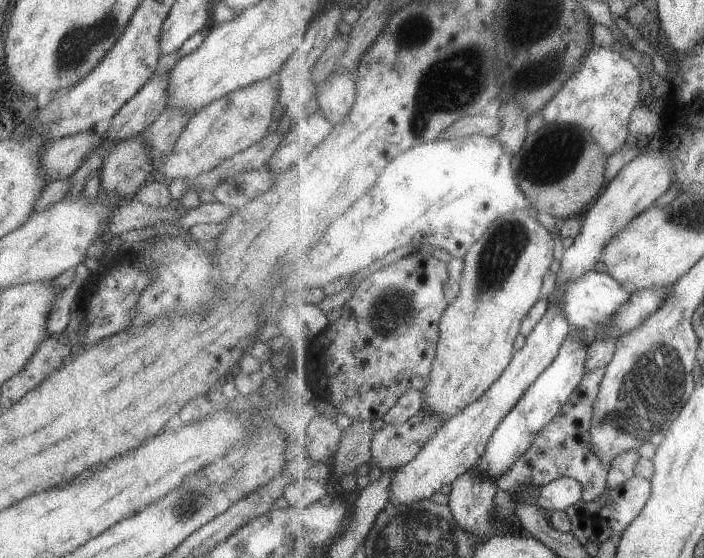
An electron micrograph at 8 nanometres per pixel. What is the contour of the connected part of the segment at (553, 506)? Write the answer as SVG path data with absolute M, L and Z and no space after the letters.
M559 477L542 487L539 505L549 512L565 511L583 498L583 484L571 477Z

